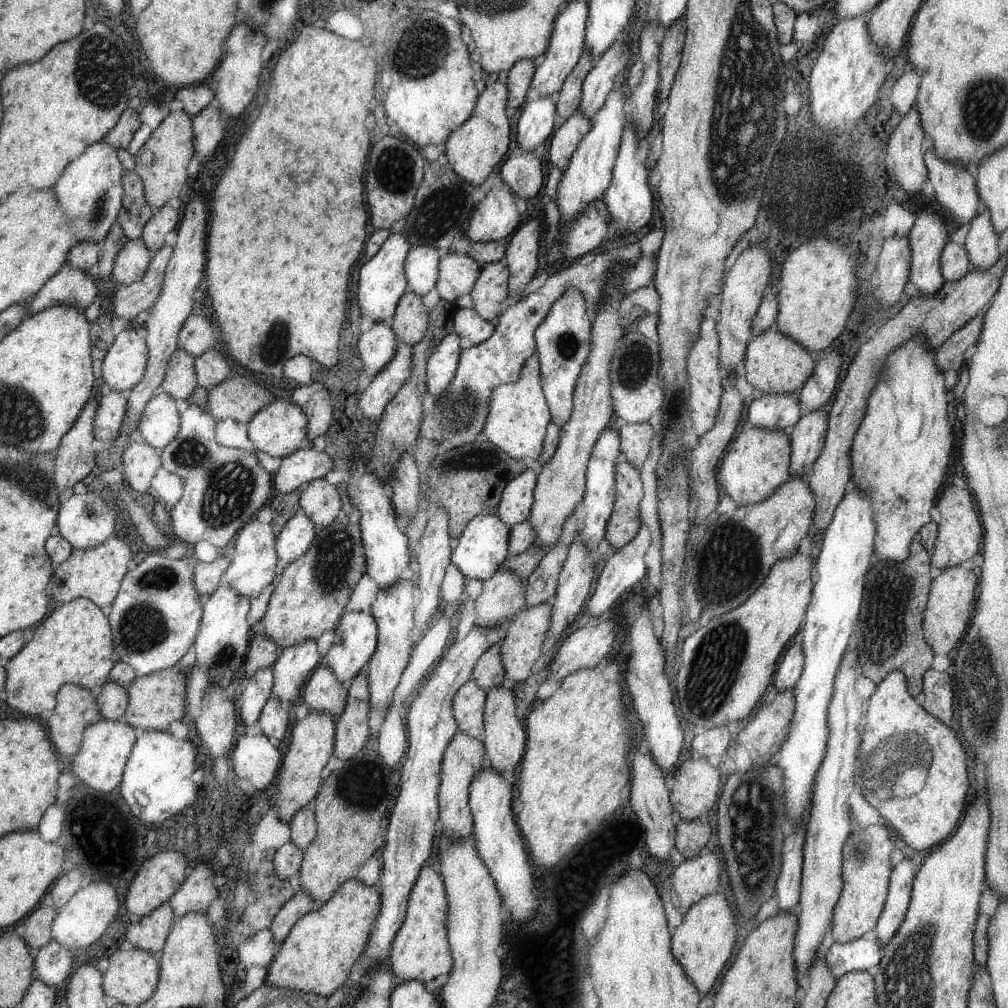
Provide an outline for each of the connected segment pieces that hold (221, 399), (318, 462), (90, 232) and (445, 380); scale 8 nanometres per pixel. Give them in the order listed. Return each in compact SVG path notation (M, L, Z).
M235 374L208 392L208 412L218 421L232 419L239 423L249 423L268 404L273 404L272 394L243 375Z
M312 446L297 450L296 453L290 454L288 458L282 459L277 475L274 474L274 488L280 494L290 494L296 488L303 487L314 480L324 478L332 468L334 468L334 464L328 454L318 452Z
M102 140L90 145L76 161L70 162L65 173L58 178L53 186L54 194L77 230L77 241L99 243L107 237L122 208L122 176L124 170L116 158L114 146Z
M450 332L442 338L430 354L426 365L428 377L425 384L428 394L431 394L434 400L438 400L448 390L448 385L453 381L454 374L457 372L462 354L461 339L458 334Z

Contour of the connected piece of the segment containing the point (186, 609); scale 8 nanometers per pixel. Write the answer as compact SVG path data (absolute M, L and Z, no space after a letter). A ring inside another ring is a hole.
M154 552L154 554L148 553L148 556L146 556L142 562L138 563L134 570L130 570L130 572L126 574L124 580L121 582L121 590L117 594L116 600L111 606L107 607L109 620L112 623L114 642L117 642L116 656L118 657L119 661L129 664L132 666L132 668L134 668L134 670L136 670L137 678L152 674L154 672L160 672L160 670L164 670L166 668L172 668L172 666L176 666L182 656L184 656L184 654L186 654L186 652L192 648L192 644L194 644L194 638L197 638L197 634L200 632L202 602L206 602L209 599L209 596L202 596L201 592L197 590L196 582L192 582L192 568L190 568L190 566L191 565L188 564L185 558L168 560L168 558L160 556L158 552Z

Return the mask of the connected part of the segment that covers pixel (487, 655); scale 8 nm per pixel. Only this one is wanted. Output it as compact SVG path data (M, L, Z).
M501 643L490 646L476 662L472 679L485 691L502 685L504 668L502 668Z

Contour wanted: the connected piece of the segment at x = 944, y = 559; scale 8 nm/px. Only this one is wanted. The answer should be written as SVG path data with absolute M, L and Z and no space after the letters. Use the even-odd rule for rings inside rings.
M947 484L942 489L942 496L937 500L934 513L937 515L934 520L938 524L938 538L936 538L933 550L933 575L936 578L942 574L942 570L958 566L981 553L984 528L982 528L980 512L975 500L972 500L971 492L960 490L956 486Z

